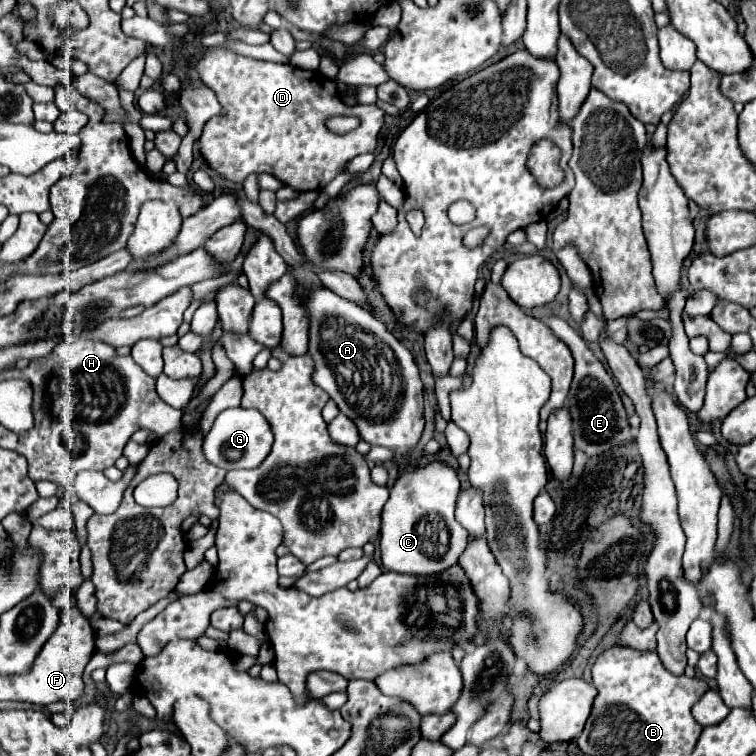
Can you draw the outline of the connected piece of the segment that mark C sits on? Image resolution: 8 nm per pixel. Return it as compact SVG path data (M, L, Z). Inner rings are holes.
M429 463L411 473L403 473L391 489L381 515L381 561L387 571L405 575L437 575L457 565L469 535L455 521L459 477L445 463Z

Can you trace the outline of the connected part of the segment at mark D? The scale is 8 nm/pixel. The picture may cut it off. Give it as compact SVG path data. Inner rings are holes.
M209 49L207 55L197 63L197 73L201 75L203 83L215 91L221 107L225 109L225 115L211 117L205 123L199 137L199 153L213 171L231 183L241 185L251 173L269 173L295 191L321 191L345 169L353 157L373 153L377 147L385 113L377 105L347 105L341 101L335 81L325 79L325 75L319 71L305 71L289 63L281 65L257 61L229 49ZM333 115L361 117L361 127L347 135L335 135L325 127L325 119Z

